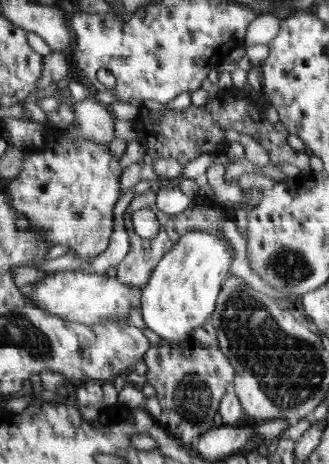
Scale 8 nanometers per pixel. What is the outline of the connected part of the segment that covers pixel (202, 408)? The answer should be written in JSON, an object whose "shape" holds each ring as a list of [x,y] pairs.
{"shape":[[[189,343],[191,347],[151,347],[145,355],[149,365],[149,383],[157,391],[157,399],[163,407],[163,423],[167,429],[187,445],[197,445],[201,437],[213,429],[213,415],[219,401],[225,397],[227,385],[233,379],[233,365],[219,347],[197,347],[201,343]]]}

